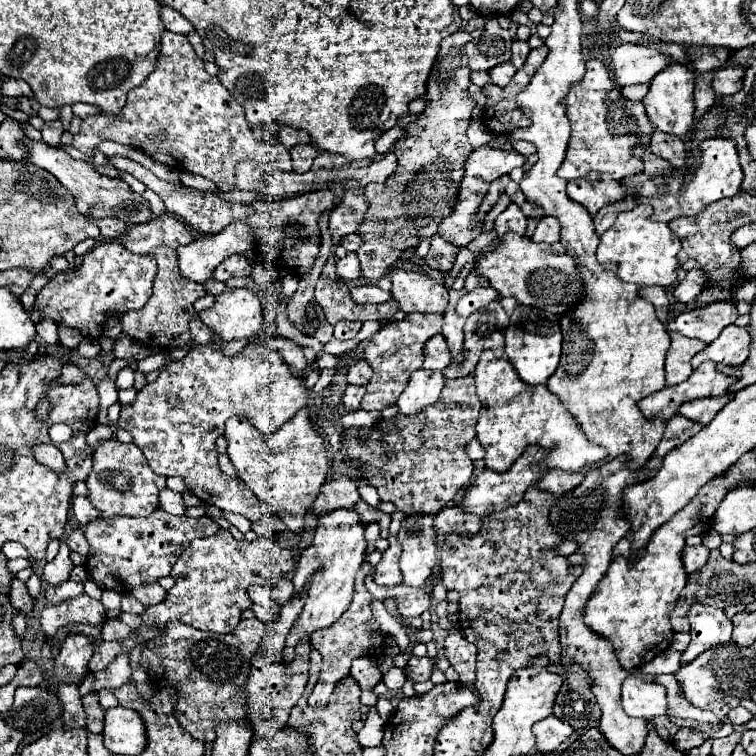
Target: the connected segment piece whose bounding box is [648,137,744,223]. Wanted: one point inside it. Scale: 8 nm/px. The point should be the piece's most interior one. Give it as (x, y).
(719, 175)

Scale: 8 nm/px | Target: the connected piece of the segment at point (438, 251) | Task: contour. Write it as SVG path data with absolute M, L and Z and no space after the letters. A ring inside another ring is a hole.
M436 235L436 237L432 237L430 251L428 251L428 257L426 257L424 265L432 267L436 271L450 271L456 255L458 255L458 247L450 241L446 241L444 237Z

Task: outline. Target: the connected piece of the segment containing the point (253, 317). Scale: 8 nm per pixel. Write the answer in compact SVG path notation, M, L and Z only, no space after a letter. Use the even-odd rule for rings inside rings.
M246 287L226 289L210 309L200 313L200 319L224 341L252 339L266 327L262 297Z

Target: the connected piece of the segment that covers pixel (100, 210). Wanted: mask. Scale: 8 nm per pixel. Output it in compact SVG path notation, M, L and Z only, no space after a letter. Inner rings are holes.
M24 139L22 143L28 145L28 149L30 149L26 159L30 163L34 163L36 167L52 173L74 195L76 205L82 215L86 215L90 219L92 217L116 217L116 219L122 219L126 225L136 225L136 223L144 223L144 221L152 219L150 203L140 193L134 193L122 179L104 177L104 175L96 173L86 161L76 161L62 149L44 145L44 141Z

